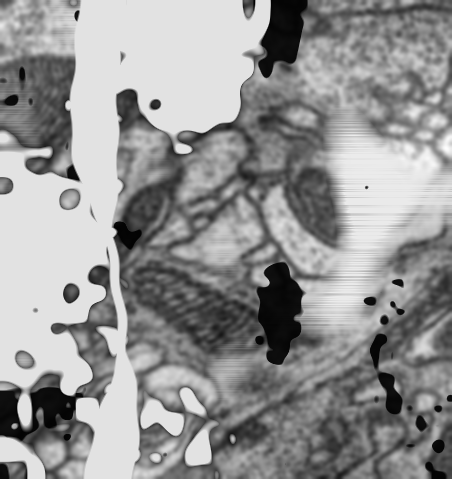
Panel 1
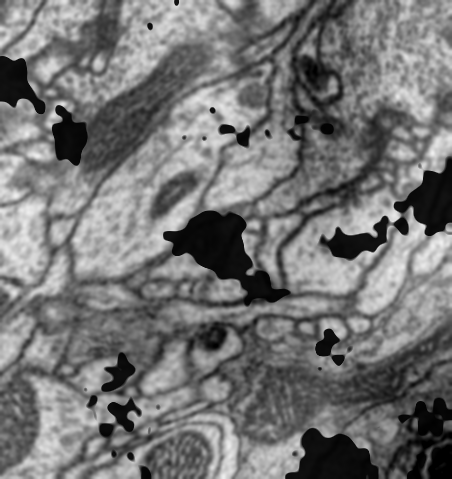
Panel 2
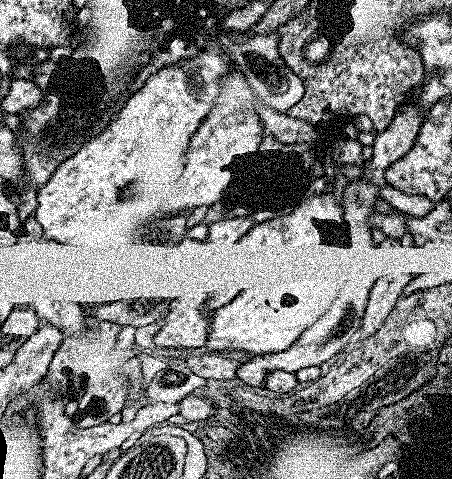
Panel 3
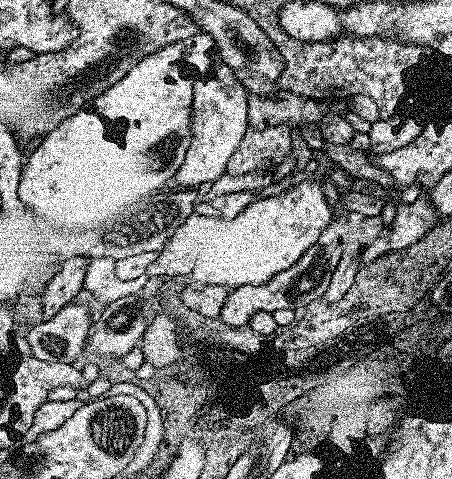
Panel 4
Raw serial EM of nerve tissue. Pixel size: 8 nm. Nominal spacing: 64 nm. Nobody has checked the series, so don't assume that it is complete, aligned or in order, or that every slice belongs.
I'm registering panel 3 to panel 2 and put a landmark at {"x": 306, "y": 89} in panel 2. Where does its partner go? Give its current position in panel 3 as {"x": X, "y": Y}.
{"x": 262, "y": 89}

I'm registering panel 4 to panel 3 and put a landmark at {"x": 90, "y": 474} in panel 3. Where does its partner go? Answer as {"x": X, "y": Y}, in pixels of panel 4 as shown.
{"x": 60, "y": 408}

